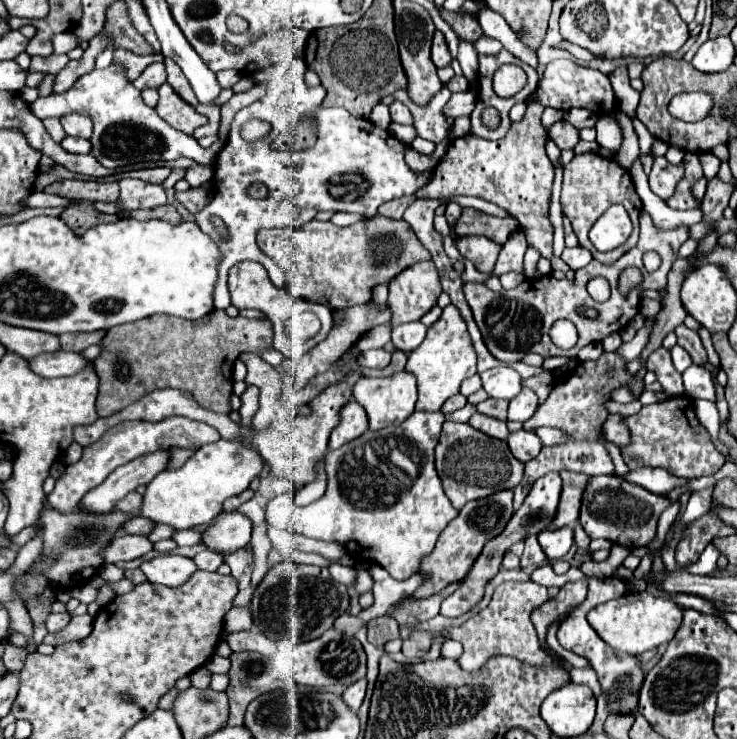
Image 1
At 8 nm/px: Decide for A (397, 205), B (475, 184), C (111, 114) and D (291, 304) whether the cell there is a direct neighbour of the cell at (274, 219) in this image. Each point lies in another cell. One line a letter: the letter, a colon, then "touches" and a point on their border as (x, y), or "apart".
A: touches (393, 199)
B: touches (419, 187)
C: touches (217, 154)
D: touches (243, 261)

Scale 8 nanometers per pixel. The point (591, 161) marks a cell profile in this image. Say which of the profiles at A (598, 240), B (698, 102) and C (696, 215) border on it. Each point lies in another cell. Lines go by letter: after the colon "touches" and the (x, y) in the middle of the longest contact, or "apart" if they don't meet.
A: touches (593, 244)
B: apart
C: touches (635, 189)

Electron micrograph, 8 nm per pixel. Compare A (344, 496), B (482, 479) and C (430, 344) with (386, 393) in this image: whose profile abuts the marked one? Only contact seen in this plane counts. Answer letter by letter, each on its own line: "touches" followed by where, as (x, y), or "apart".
A: touches (393, 426)
B: apart
C: touches (416, 386)

